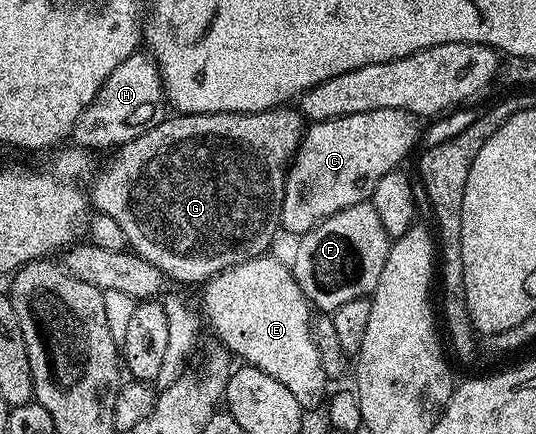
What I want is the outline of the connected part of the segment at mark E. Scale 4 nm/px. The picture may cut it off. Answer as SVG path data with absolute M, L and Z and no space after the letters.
M272 254L255 256L238 266L230 266L222 270L217 276L203 285L204 312L216 331L216 336L221 345L227 348L233 357L241 356L245 365L262 370L270 374L270 378L278 378L294 398L305 410L312 410L325 403L329 395L330 378L324 369L316 339L312 336L312 321L314 309L308 303L306 294L298 286L291 267L280 260L275 260Z

